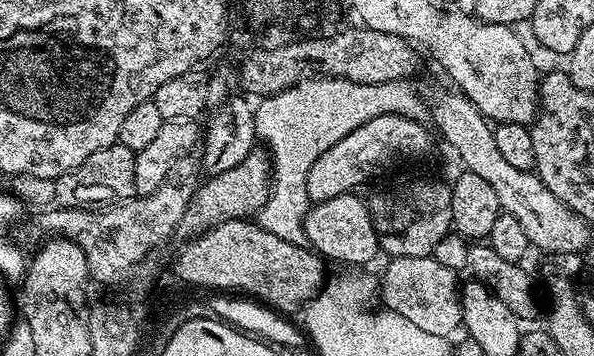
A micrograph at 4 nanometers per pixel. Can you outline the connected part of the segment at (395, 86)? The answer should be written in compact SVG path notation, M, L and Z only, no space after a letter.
M310 75L284 91L261 98L254 111L257 140L267 145L272 176L270 194L256 214L256 224L266 233L280 235L282 241L306 245L302 224L312 204L308 199L308 171L312 171L312 163L316 163L332 143L340 143L348 131L356 131L360 123L368 123L368 119L376 119L376 115L395 113L421 118L422 101L410 84L405 80L369 85L352 83L343 77Z

